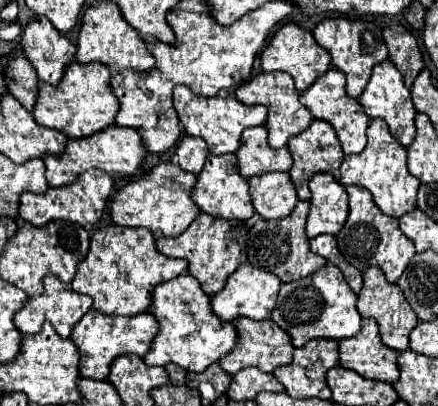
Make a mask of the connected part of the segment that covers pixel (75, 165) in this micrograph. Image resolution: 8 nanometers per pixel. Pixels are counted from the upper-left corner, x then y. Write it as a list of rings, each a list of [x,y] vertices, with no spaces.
[[[109,126],[93,136],[85,138],[75,138],[69,140],[65,146],[65,152],[61,154],[47,154],[43,156],[45,162],[45,178],[49,186],[65,186],[77,180],[77,176],[87,170],[87,168],[101,168],[107,174],[121,174],[121,176],[133,176],[139,172],[141,162],[145,158],[145,150],[139,138],[139,132],[131,128],[119,128],[119,126]]]

